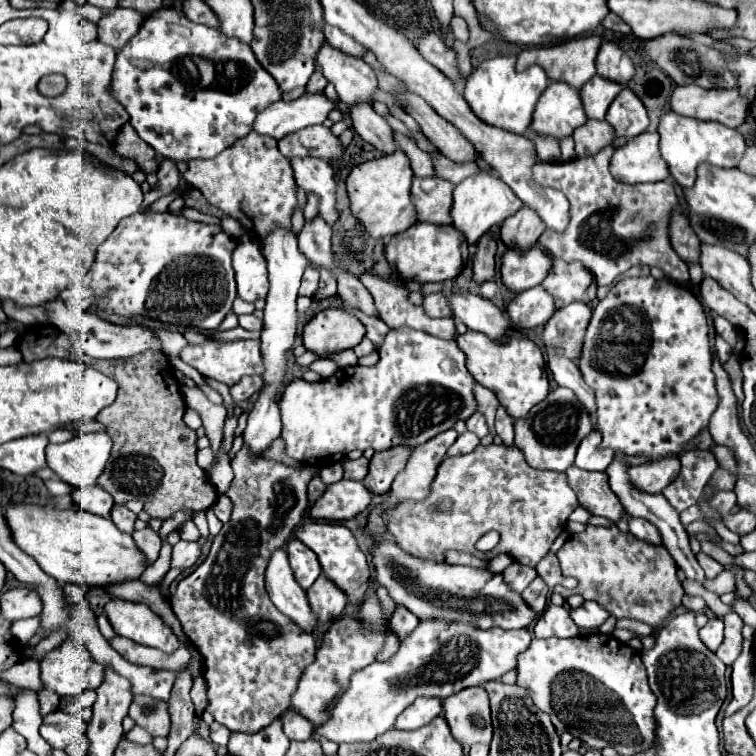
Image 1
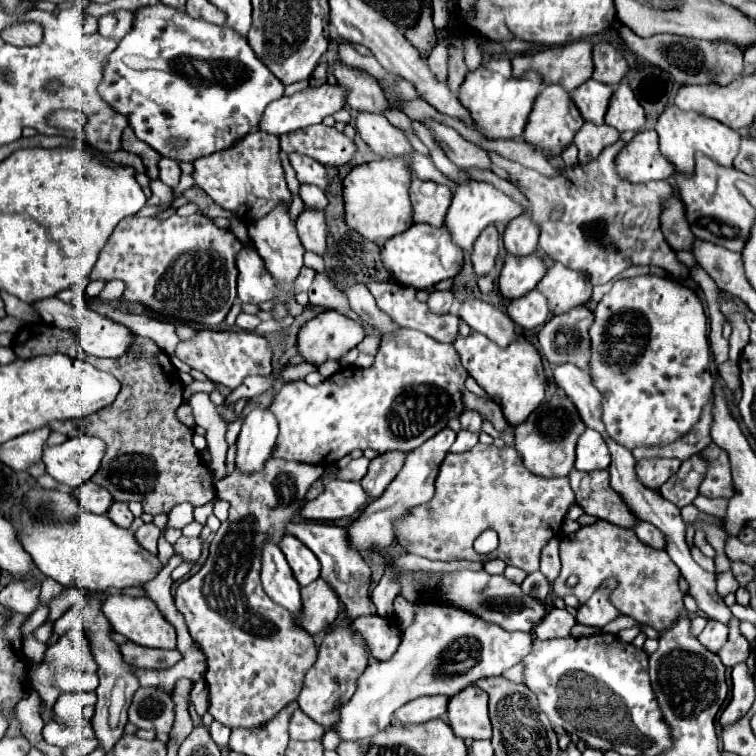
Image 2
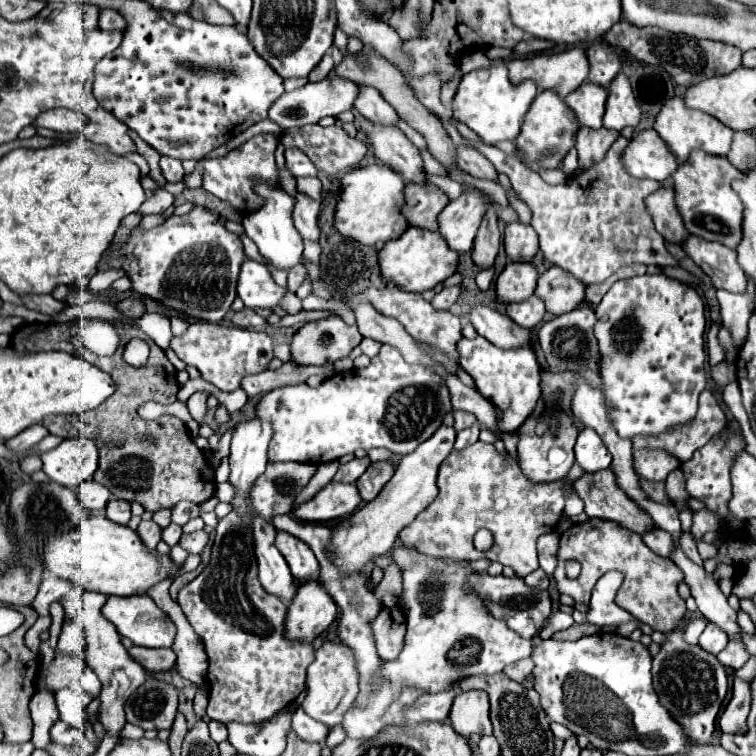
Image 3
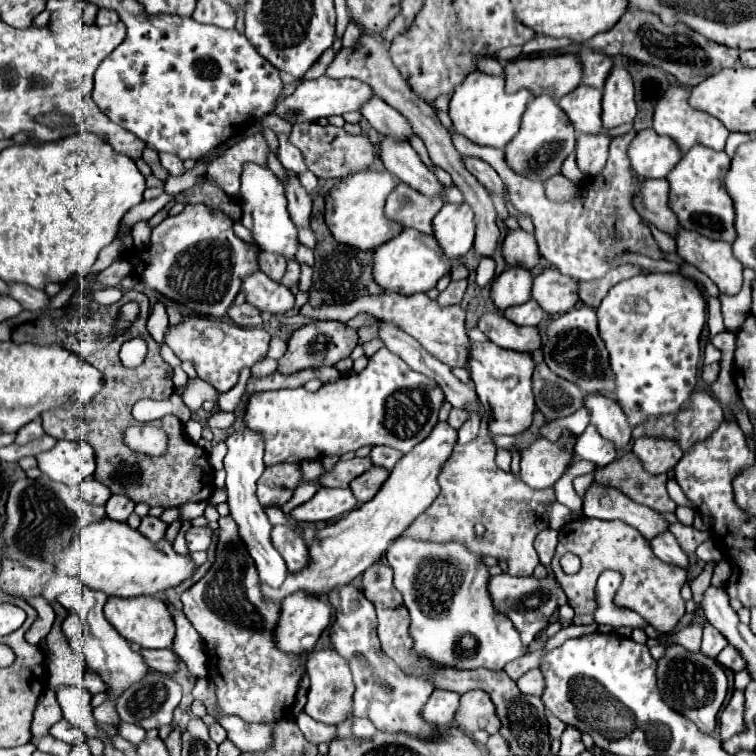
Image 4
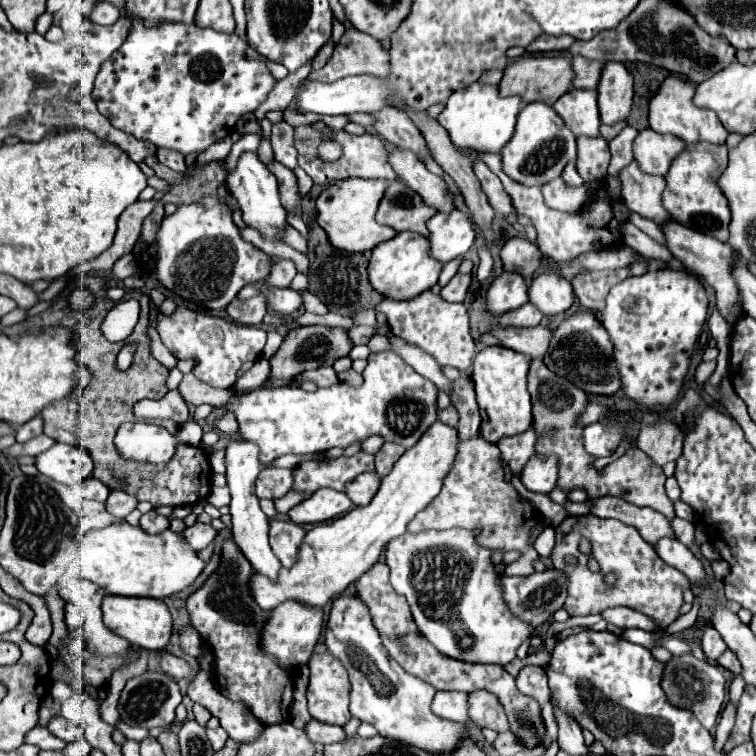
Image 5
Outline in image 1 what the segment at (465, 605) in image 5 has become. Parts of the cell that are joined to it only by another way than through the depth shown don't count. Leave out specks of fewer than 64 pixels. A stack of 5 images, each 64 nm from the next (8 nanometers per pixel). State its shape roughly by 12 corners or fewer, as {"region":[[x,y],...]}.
{"region":[[420,620],[356,672],[330,720],[370,742],[420,696],[448,698],[516,668],[528,630]]}

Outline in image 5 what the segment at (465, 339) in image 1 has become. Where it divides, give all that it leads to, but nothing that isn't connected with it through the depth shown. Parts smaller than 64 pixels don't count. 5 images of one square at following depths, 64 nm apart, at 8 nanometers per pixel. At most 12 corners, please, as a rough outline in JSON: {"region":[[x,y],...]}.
{"region":[[486,346],[472,364],[480,436],[532,426],[530,358]]}

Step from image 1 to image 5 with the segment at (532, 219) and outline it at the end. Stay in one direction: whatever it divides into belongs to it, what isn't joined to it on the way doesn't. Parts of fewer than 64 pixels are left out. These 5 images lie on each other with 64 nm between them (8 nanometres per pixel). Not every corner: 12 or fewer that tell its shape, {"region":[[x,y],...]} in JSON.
{"region":[[510,238],[500,250],[504,272],[526,280],[542,262],[526,238]]}

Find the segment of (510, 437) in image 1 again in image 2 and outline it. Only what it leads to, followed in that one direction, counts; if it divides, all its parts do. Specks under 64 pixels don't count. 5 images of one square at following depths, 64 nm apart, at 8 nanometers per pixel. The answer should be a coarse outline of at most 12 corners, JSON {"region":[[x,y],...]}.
{"region":[[464,390],[464,408],[480,412],[496,430],[506,430],[502,410],[494,400]]}

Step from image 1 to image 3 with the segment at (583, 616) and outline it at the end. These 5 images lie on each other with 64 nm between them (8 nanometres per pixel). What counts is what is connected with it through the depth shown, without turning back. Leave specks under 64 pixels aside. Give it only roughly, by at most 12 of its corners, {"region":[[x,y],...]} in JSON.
{"region":[[606,572],[592,592],[590,624],[620,626],[636,620],[616,606],[620,572]]}

